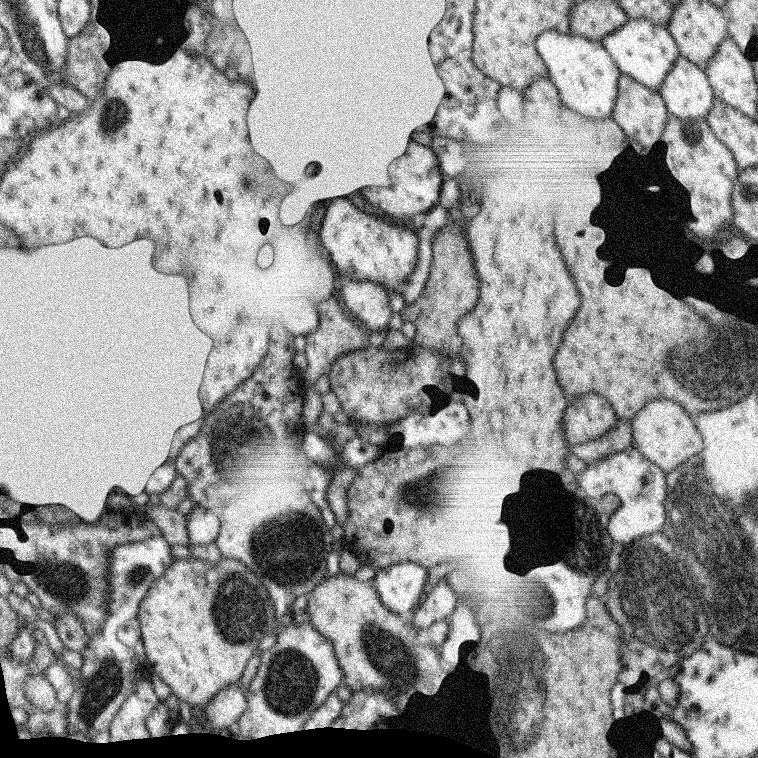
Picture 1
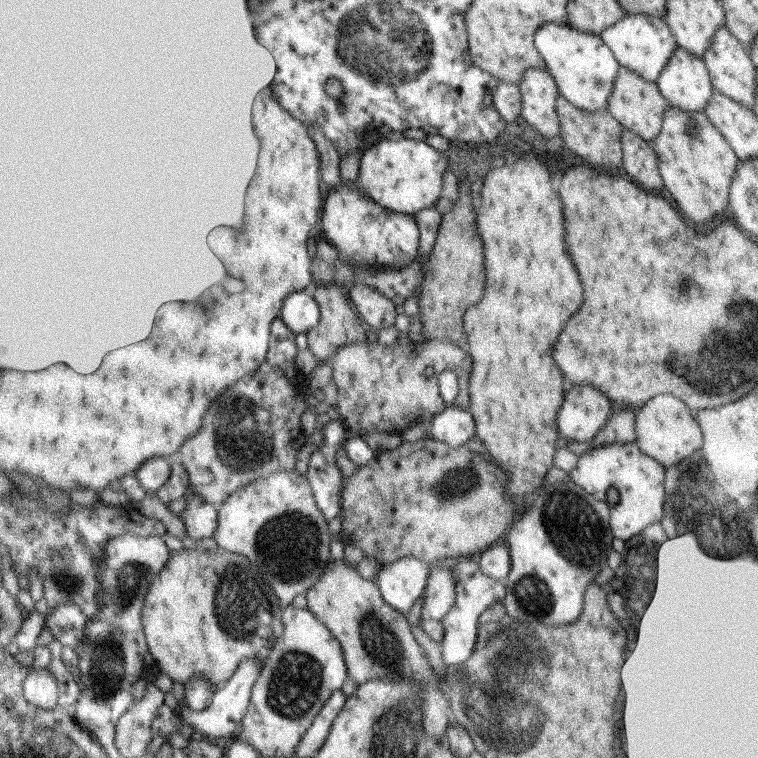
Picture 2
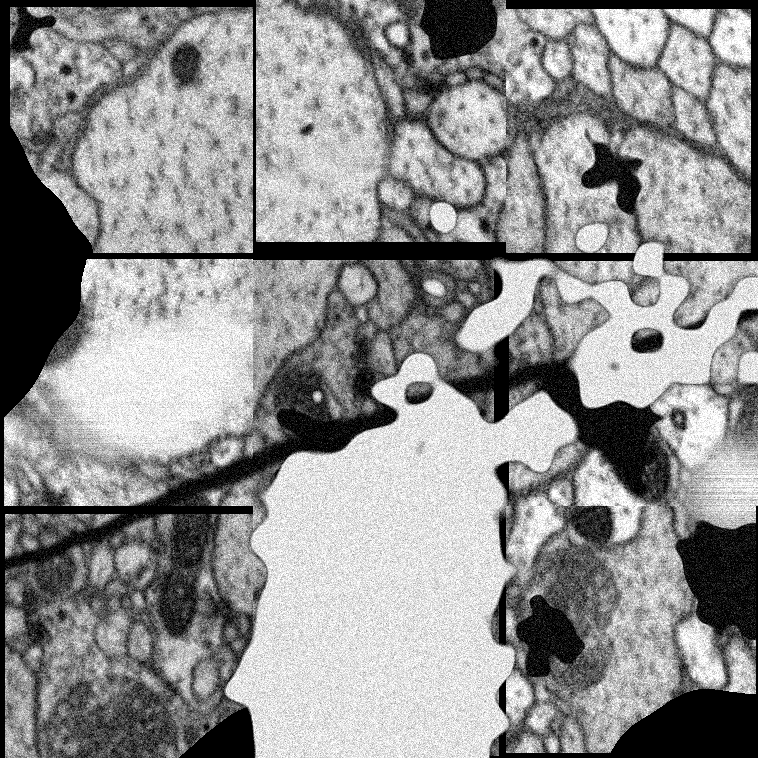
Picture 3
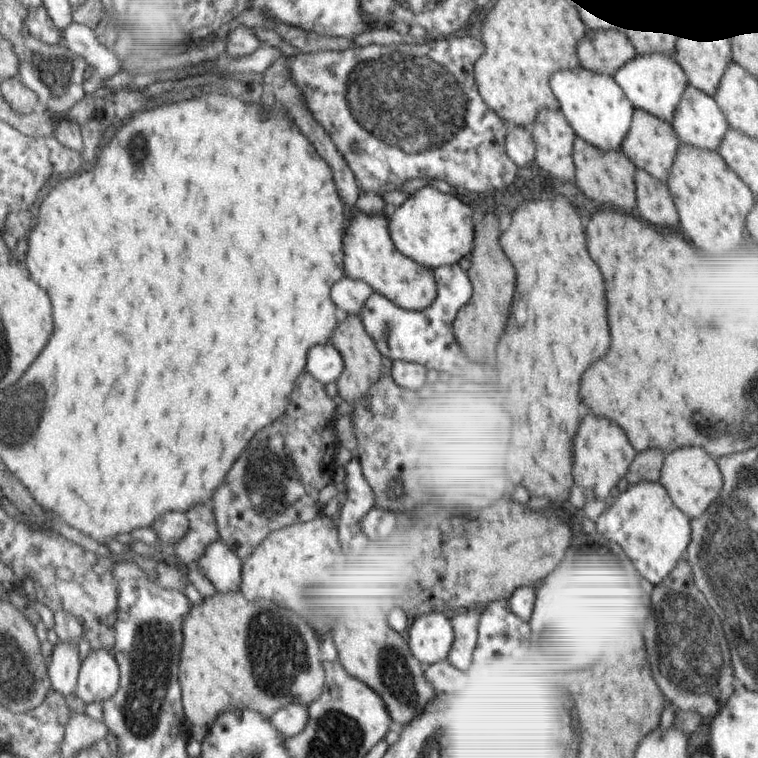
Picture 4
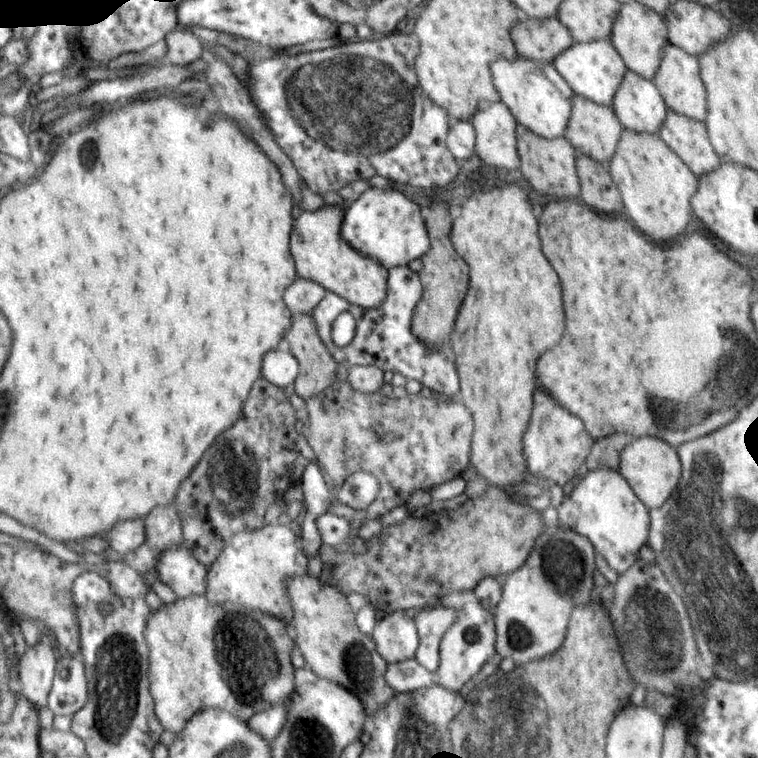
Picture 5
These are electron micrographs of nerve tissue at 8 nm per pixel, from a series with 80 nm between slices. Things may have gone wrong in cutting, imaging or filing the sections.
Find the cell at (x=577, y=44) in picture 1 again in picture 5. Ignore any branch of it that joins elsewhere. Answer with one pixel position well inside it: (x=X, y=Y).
(x=539, y=98)

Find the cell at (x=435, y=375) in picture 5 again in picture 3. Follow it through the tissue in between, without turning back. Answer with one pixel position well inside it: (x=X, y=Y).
(x=474, y=233)

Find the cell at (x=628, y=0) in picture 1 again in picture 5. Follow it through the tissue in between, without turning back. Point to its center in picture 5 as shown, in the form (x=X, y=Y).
(x=588, y=10)

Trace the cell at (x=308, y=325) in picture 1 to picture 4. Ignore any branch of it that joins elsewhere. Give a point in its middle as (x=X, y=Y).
(x=325, y=362)

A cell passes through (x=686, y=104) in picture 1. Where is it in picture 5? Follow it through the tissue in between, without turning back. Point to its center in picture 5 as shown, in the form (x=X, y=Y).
(x=638, y=105)

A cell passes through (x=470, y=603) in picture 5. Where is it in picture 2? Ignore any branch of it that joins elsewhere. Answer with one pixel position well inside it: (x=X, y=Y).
(x=477, y=592)

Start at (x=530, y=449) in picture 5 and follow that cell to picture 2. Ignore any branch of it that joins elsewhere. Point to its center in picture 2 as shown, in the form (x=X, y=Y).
(x=586, y=410)

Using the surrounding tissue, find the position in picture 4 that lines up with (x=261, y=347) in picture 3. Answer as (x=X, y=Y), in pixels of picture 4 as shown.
(x=226, y=430)

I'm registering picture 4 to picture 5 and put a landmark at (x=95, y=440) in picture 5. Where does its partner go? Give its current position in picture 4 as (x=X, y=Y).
(x=138, y=425)

